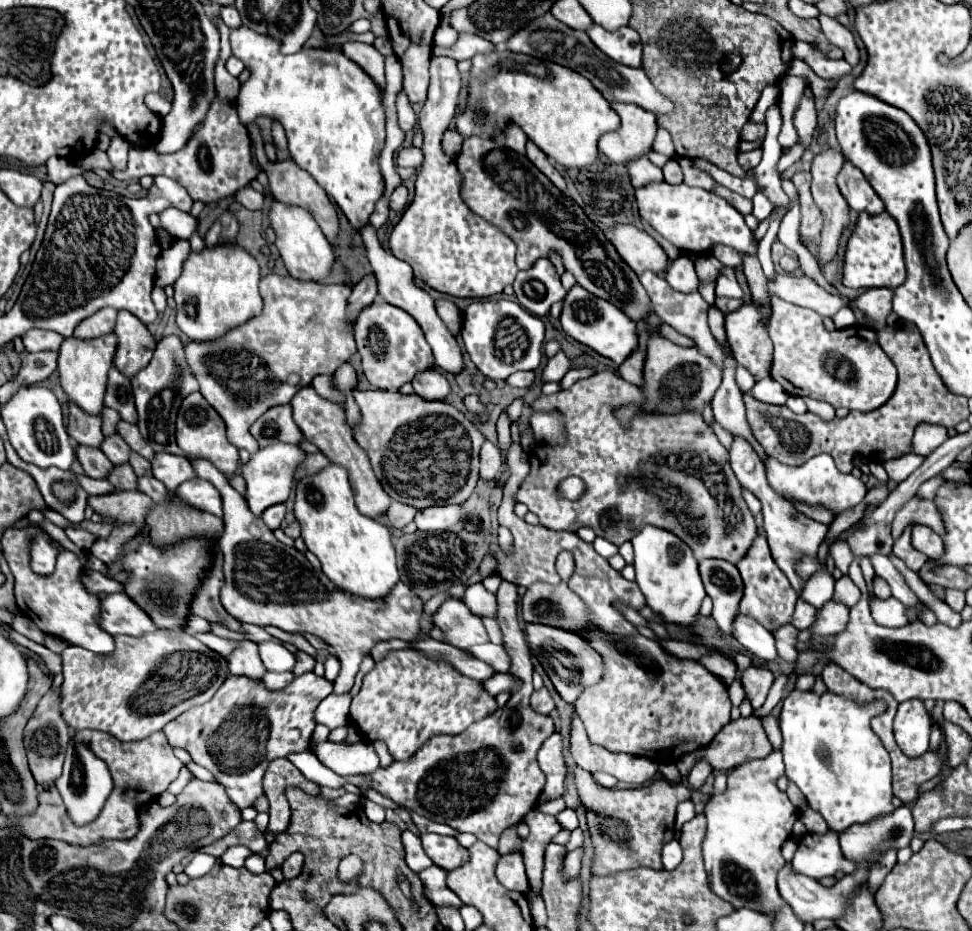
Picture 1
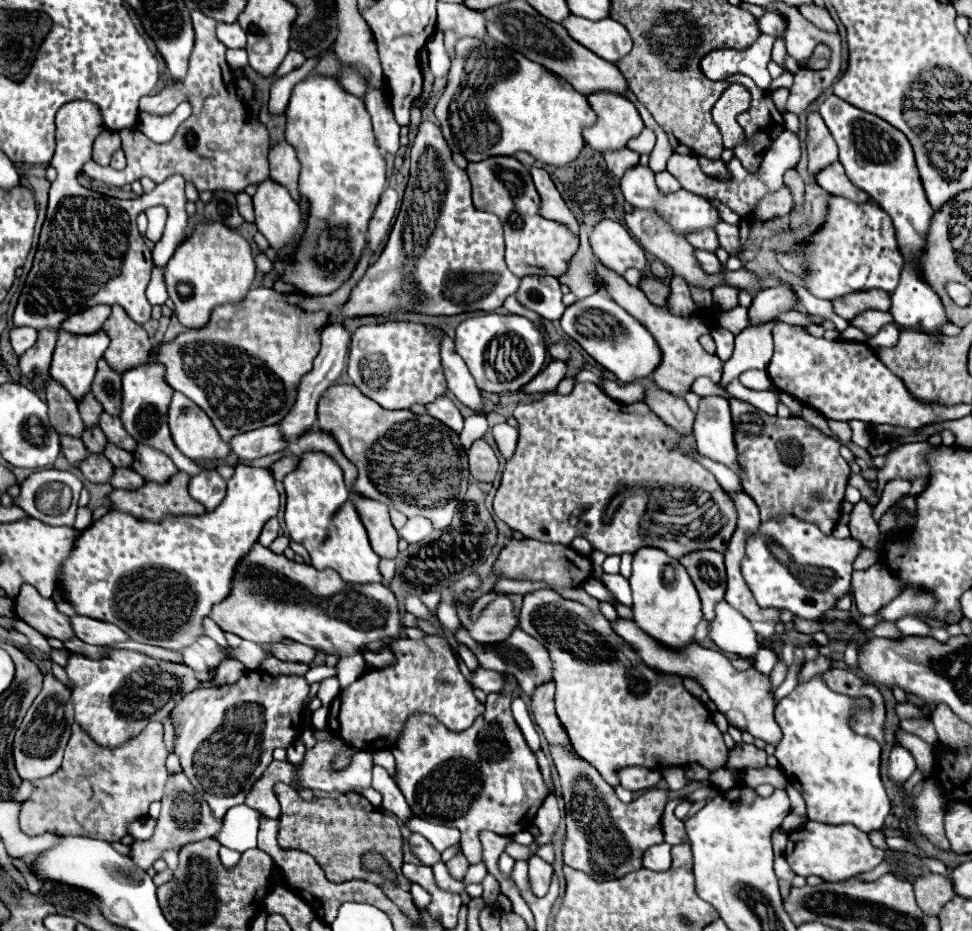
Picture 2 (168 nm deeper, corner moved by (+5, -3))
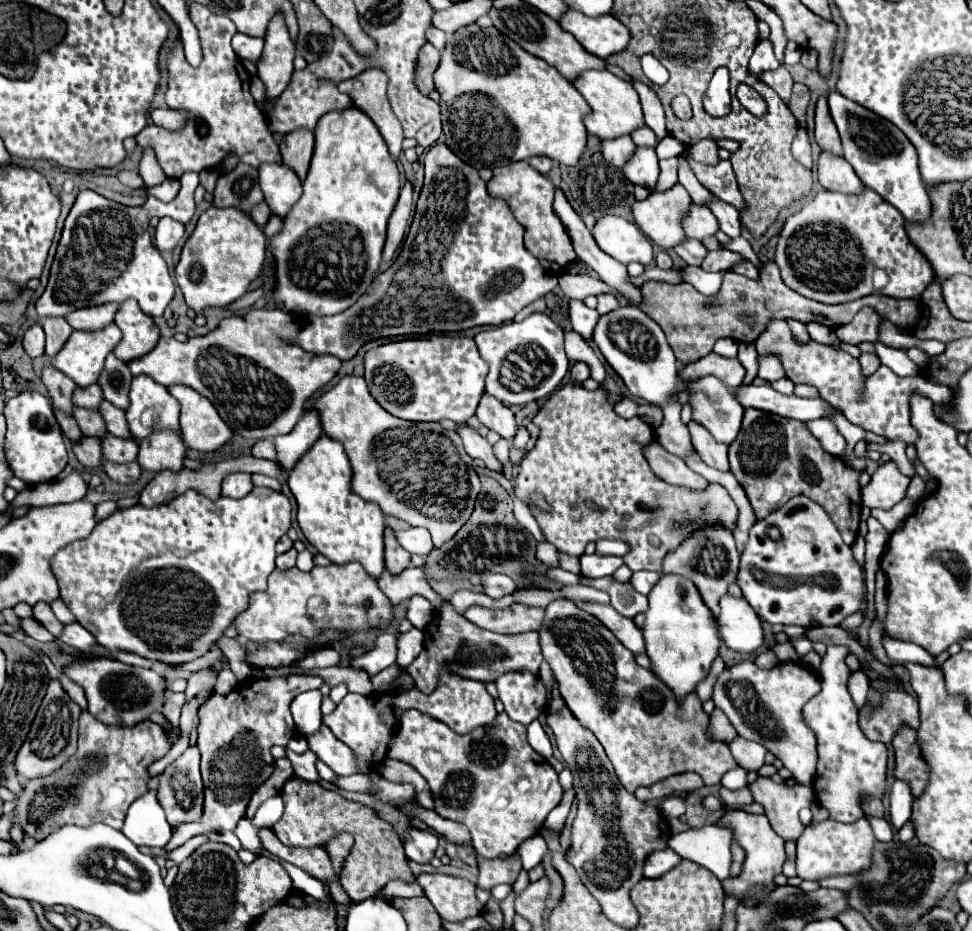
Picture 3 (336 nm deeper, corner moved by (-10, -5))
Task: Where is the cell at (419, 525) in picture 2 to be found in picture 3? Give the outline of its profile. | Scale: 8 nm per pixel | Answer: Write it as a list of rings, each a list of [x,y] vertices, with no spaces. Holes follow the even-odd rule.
[[[413,527],[413,529],[405,529],[405,531],[395,531],[395,537],[397,537],[399,545],[401,545],[405,551],[409,551],[409,553],[429,555],[429,553],[433,551],[431,535],[427,533],[427,529]]]

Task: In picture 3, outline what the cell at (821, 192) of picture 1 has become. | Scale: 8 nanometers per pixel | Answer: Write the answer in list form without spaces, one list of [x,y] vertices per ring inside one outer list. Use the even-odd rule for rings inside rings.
[[[819,97],[819,101],[817,101],[815,141],[823,151],[829,151],[833,155],[841,155],[841,139],[839,139],[835,123],[831,121],[829,107],[827,107],[827,97]]]

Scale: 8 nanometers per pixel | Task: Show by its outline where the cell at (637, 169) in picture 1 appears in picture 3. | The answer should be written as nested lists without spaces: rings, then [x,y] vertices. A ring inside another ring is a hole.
[[[621,135],[619,139],[601,141],[601,151],[603,151],[603,157],[607,159],[607,163],[621,167],[635,151],[635,143],[629,135]]]

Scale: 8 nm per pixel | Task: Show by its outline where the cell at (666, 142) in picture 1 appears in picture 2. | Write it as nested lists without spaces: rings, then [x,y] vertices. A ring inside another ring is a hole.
[[[646,127],[636,139],[632,139],[632,141],[628,143],[628,147],[630,147],[632,151],[636,151],[636,153],[646,153],[646,155],[652,153],[654,145],[656,145],[656,135],[654,135],[654,131],[648,129],[648,127]]]

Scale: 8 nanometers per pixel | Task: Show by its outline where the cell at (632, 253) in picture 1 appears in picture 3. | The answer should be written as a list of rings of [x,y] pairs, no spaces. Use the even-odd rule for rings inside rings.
[[[605,215],[591,231],[601,251],[621,261],[623,265],[637,261],[641,265],[653,263],[653,247],[639,227],[623,217]]]

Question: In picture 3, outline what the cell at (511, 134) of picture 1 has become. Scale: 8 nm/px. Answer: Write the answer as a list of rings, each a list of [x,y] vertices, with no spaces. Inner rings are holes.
[[[531,157],[531,159],[527,159],[529,161],[529,165],[531,167],[535,167],[539,173],[543,173],[543,175],[547,175],[549,173],[549,169],[553,167],[553,161],[549,159],[549,157]]]

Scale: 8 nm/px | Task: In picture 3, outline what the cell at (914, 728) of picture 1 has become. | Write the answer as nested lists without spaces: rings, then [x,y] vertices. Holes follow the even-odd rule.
[[[895,781],[889,795],[889,823],[895,831],[899,831],[911,817],[913,795],[905,781]]]

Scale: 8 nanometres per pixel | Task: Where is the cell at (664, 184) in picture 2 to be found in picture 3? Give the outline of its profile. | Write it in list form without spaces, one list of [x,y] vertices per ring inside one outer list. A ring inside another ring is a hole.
[[[677,183],[671,191],[653,191],[647,199],[633,203],[633,217],[639,229],[661,249],[673,249],[685,239],[681,217],[689,209],[691,197]]]

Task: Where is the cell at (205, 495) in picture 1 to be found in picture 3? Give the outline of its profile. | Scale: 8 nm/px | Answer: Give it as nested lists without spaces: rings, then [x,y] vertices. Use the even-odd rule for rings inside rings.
[[[231,473],[231,475],[227,475],[227,477],[223,479],[221,495],[233,497],[233,499],[241,499],[243,495],[251,493],[253,487],[255,487],[255,485],[253,485],[249,473]]]

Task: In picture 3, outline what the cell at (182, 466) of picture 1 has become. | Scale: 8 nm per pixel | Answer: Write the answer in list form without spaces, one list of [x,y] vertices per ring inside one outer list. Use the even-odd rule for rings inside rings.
[[[153,431],[147,439],[139,441],[139,465],[147,471],[179,471],[183,469],[185,443],[175,431]]]

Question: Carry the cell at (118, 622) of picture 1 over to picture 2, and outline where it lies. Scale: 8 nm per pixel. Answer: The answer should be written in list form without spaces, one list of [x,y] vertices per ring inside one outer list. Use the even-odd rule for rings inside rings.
[[[72,617],[72,627],[78,639],[90,645],[114,645],[122,641],[130,641],[128,633],[122,633],[122,629],[116,629],[116,625],[108,625],[104,621],[96,621],[92,617]]]

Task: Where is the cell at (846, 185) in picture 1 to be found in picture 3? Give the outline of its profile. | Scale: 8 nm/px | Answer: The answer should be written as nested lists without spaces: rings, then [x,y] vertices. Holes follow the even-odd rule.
[[[821,151],[819,161],[819,183],[823,189],[839,191],[839,193],[859,193],[863,189],[863,183],[857,179],[853,167],[843,159],[829,151]]]

